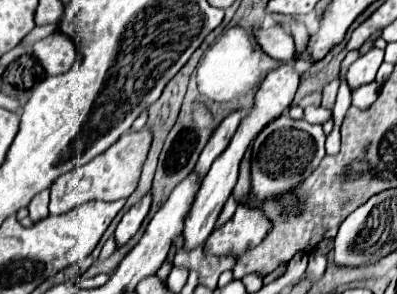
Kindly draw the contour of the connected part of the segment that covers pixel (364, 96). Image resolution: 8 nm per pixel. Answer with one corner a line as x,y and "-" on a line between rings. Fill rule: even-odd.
376,81
362,85
352,93
352,105
356,105
358,109
368,109
376,101
376,95
378,95
378,83

